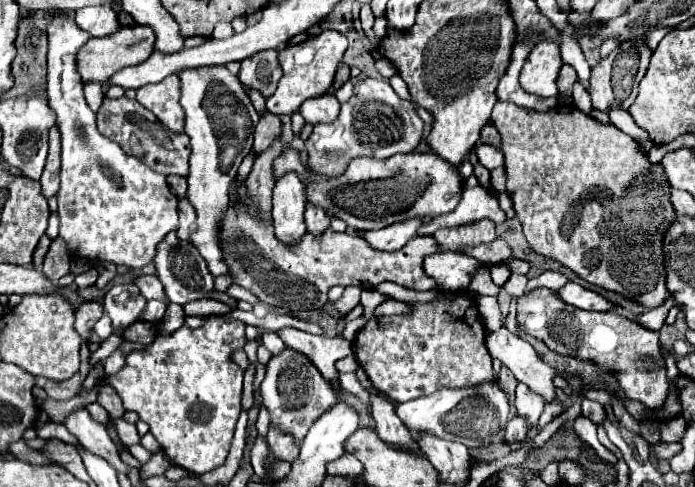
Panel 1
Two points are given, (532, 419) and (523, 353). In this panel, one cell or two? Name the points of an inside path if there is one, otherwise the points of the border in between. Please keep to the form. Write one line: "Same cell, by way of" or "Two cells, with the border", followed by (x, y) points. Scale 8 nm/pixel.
Two cells, with the border (519, 382), (527, 385), (527, 387), (530, 387), (537, 395), (540, 395), (544, 399), (544, 402), (546, 404)

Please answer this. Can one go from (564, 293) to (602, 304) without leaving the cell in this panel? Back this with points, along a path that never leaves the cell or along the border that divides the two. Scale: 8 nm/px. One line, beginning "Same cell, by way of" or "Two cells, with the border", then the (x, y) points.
Same cell, by way of (601, 303)

